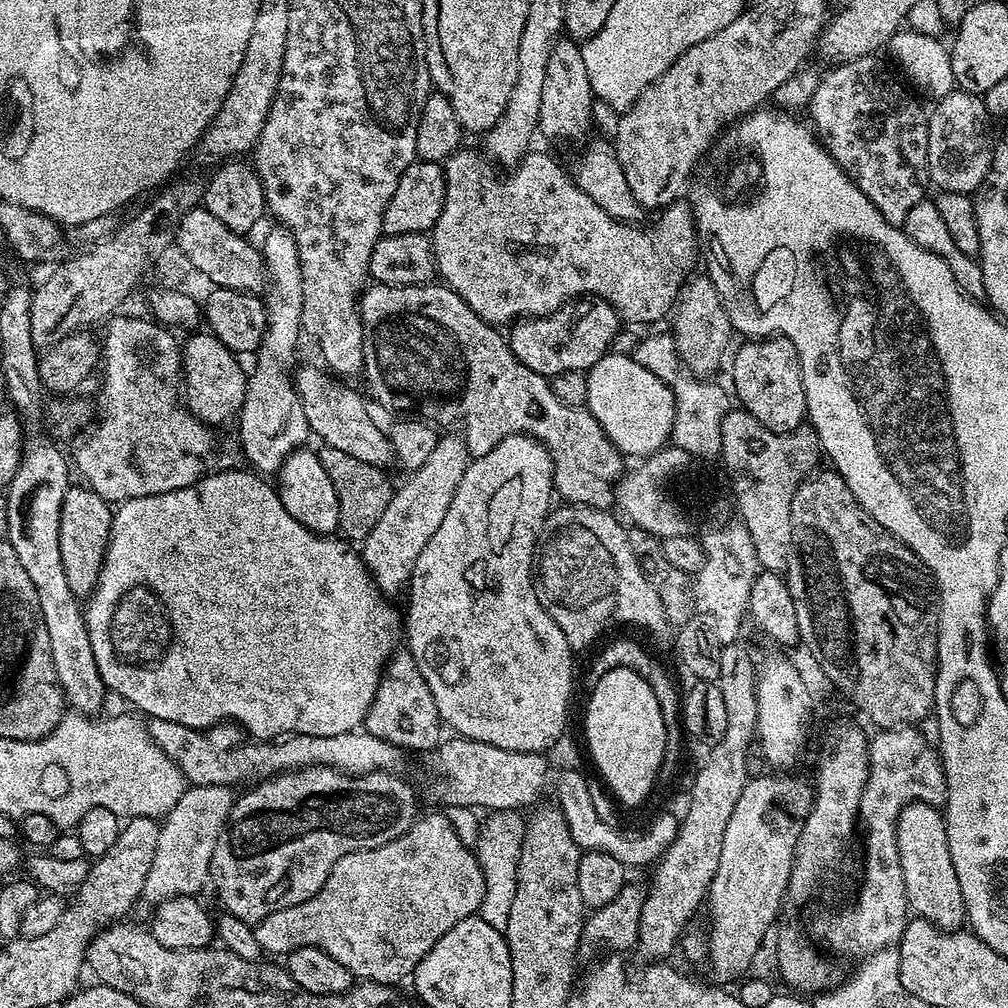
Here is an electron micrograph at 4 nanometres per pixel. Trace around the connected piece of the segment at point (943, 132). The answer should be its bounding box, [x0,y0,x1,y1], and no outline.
[928,90,997,193]

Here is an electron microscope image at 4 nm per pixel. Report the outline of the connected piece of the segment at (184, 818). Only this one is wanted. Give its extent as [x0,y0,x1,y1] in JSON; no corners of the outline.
[143,784,234,906]

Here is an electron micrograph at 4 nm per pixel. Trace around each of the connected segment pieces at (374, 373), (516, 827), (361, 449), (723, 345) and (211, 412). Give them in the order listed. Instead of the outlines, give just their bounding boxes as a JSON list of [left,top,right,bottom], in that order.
[[358,282,625,510],[474,810,525,931],[294,366,394,469],[672,276,734,378],[182,330,249,426]]

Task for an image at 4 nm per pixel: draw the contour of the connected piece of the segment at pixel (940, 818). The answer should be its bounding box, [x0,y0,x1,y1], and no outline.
[896,804,966,929]

